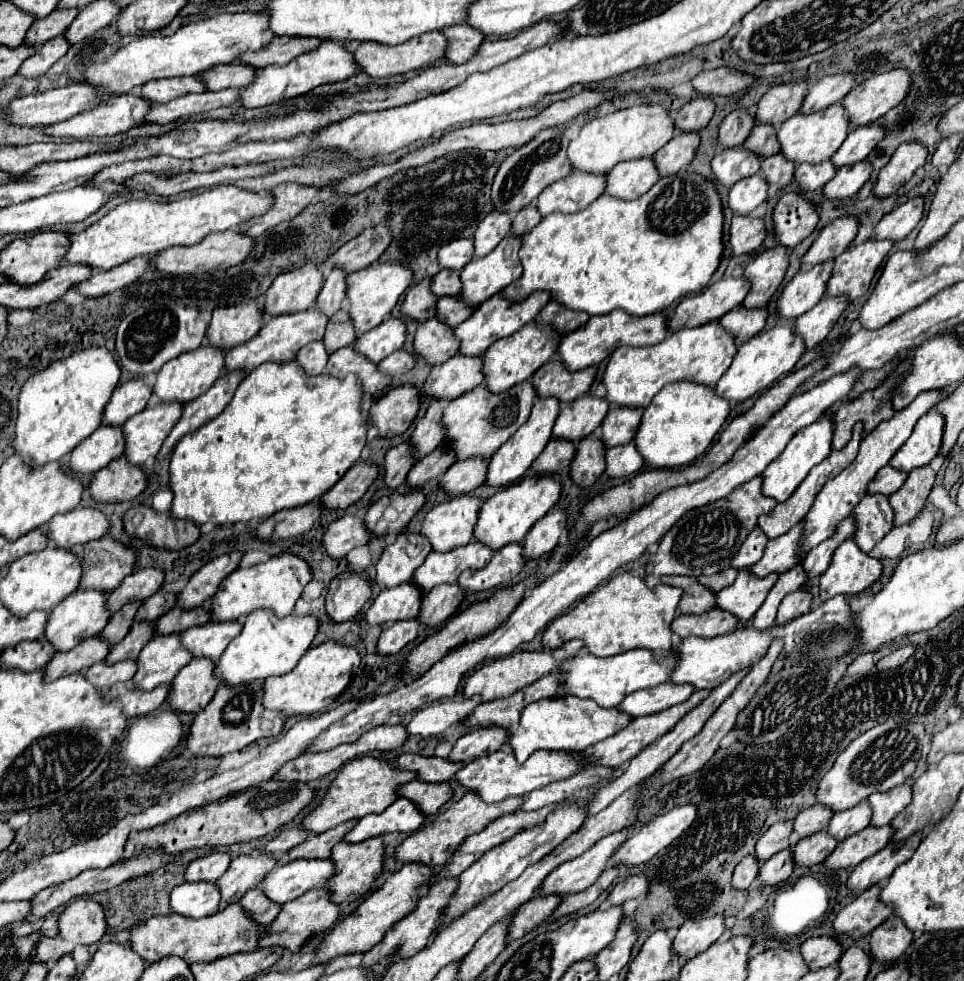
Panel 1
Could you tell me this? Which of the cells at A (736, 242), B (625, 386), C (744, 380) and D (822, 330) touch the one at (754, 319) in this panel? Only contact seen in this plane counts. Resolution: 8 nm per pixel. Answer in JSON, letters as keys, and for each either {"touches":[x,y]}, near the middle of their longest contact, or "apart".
{"A":"apart","B":{"touches":[727,330]},"C":{"touches":[753,336]},"D":"apart"}

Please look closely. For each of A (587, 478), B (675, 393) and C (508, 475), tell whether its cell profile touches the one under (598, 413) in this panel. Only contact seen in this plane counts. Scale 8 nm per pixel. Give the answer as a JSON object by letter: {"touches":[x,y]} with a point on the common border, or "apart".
{"A":{"touches":[586,436]},"B":"apart","C":{"touches":[555,420]}}

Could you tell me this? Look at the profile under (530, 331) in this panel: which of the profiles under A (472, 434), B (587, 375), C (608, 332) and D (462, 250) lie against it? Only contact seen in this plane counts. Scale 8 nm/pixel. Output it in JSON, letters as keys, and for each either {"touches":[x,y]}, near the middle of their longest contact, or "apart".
{"A":{"touches":[505,390]},"B":{"touches":[541,366]},"C":{"touches":[559,343]},"D":"apart"}

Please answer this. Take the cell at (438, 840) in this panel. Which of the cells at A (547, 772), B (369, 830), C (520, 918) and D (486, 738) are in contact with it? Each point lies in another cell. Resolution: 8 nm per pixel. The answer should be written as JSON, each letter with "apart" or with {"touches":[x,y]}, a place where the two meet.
{"A":{"touches":[492,802]},"B":{"touches":[418,828]},"C":"apart","D":"apart"}

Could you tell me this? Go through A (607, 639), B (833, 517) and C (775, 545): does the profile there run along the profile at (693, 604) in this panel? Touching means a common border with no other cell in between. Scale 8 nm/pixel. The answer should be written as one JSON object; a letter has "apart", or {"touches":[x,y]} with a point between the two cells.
{"A":{"touches":[678,588]},"B":"apart","C":"apart"}

